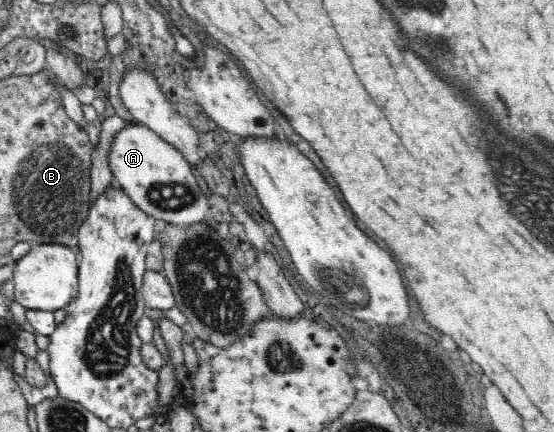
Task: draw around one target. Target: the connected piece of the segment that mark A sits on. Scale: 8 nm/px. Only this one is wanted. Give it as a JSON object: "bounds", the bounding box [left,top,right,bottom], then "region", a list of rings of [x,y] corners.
{"bounds":[109,122,209,225],"region":[[[127,122],[113,138],[109,167],[115,184],[129,199],[159,224],[192,225],[209,216],[207,196],[201,190],[189,162],[175,146],[143,124]]]}

